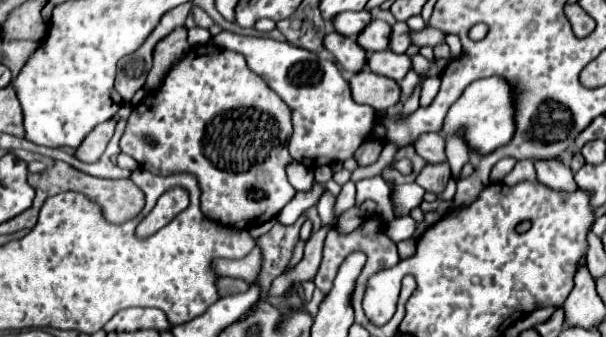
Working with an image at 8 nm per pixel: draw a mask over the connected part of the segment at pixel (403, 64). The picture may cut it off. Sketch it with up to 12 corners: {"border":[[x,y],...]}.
{"border":[[368,53],[368,67],[402,81],[412,69],[406,53]]}

